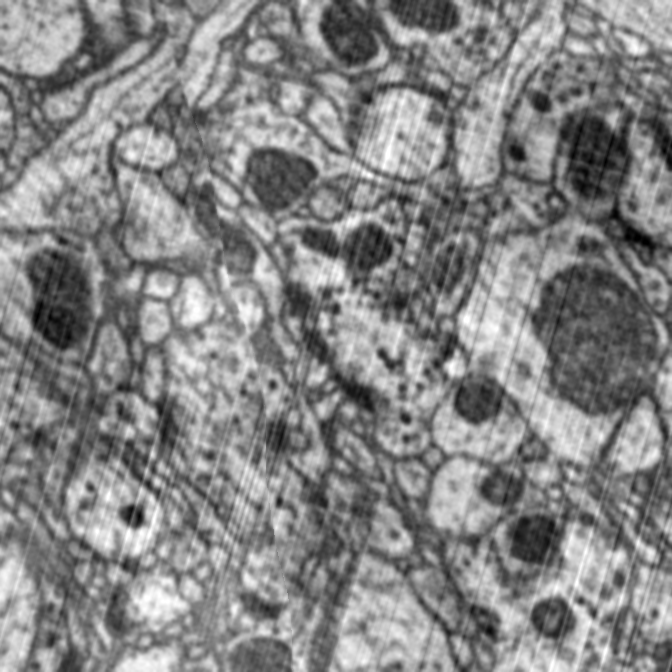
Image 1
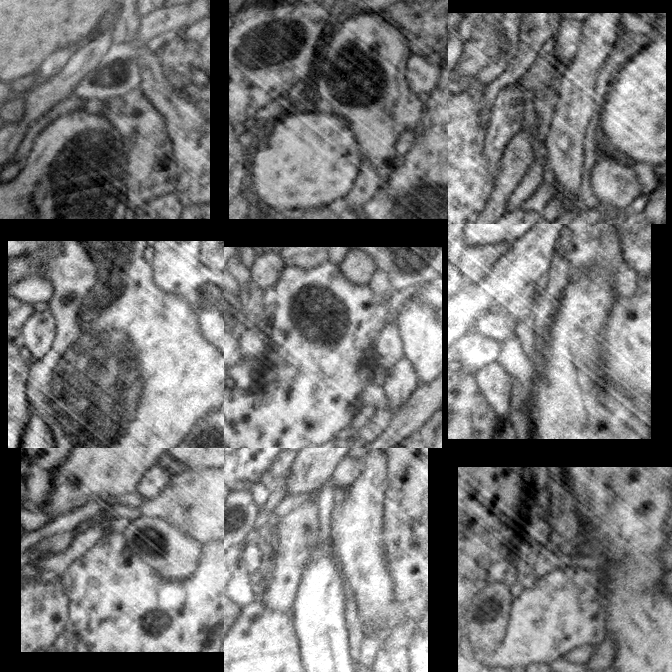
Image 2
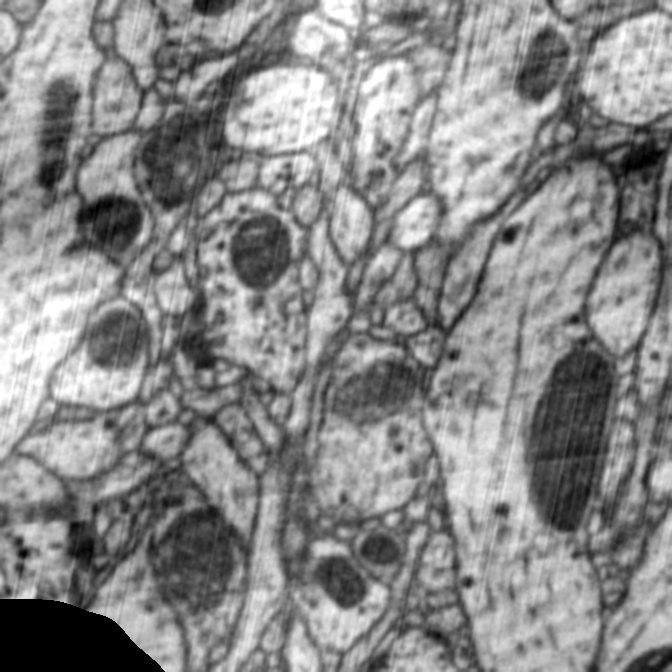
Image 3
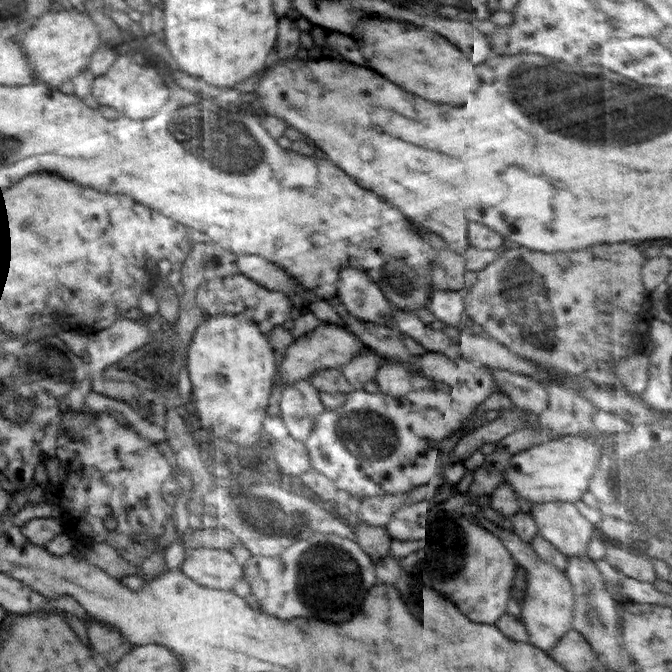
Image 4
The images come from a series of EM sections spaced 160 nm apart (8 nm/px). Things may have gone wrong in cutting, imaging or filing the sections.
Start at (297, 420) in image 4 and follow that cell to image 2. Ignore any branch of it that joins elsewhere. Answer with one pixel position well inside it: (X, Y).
(368, 182)

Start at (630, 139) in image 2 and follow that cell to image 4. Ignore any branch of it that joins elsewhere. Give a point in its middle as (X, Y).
(219, 26)

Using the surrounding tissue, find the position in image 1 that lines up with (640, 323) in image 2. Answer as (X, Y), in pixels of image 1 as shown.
(17, 251)

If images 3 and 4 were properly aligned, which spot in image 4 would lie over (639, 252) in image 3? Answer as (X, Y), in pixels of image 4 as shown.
(405, 57)

